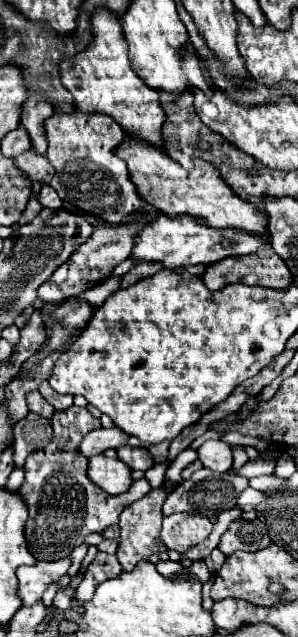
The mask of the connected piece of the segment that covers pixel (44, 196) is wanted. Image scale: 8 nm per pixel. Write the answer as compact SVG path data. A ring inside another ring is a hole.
M43 185L43 187L41 187L41 191L39 191L39 201L41 201L41 207L43 207L43 209L59 209L59 207L61 207L59 195L57 195L49 185Z

